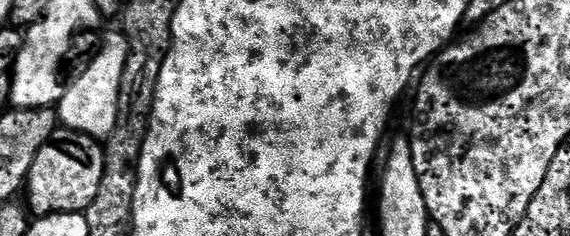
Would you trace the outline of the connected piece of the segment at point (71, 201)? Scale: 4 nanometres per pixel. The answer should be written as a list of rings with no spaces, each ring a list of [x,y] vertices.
[[[67,128],[57,129],[42,152],[34,156],[34,164],[28,173],[26,183],[26,205],[33,215],[47,216],[50,214],[79,214],[94,204],[94,196],[98,196],[98,187],[102,185],[104,171],[104,148],[97,139],[80,134]]]

